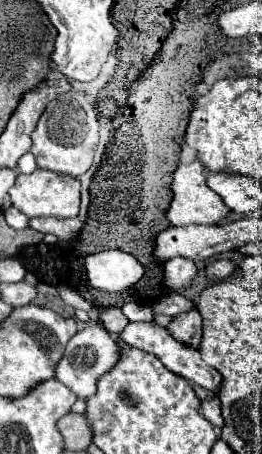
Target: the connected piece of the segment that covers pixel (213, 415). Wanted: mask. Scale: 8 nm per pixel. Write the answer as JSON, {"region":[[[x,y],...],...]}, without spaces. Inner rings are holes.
{"region":[[[218,398],[208,400],[208,402],[202,402],[202,414],[204,414],[216,428],[222,428],[222,426],[224,426],[224,418],[222,418],[222,414],[220,414],[220,402],[218,402]]]}

